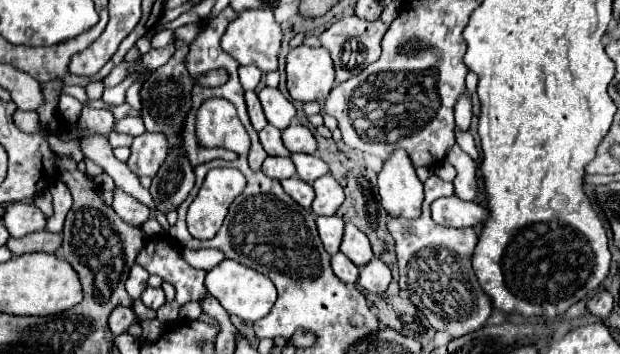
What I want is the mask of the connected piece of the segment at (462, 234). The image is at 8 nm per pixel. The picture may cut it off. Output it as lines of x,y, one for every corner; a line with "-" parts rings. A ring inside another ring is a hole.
431,176
425,182
423,214
415,220
389,218
387,228
395,240
397,264
399,264
399,288
409,292
409,300
427,316
435,330
445,330
453,338
479,330
489,314
491,300
477,284
471,268
471,252
477,242
473,228
445,228
433,222
429,206
437,198
451,196
453,184

